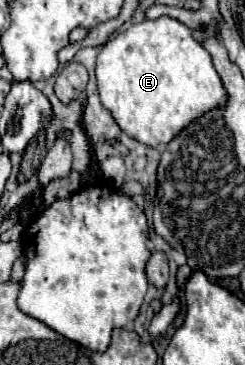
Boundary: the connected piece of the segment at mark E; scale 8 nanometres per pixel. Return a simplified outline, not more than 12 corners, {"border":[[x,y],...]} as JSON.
{"border":[[175,18],[97,56],[103,108],[169,144],[225,104],[209,52]]}

